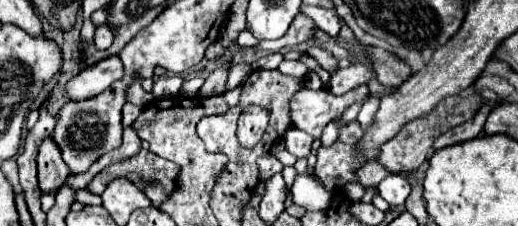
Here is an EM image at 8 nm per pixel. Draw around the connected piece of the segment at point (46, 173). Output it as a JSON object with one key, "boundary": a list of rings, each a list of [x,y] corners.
{"boundary":[[[51,135],[45,137],[39,147],[37,165],[39,165],[39,185],[43,191],[57,191],[59,187],[63,187],[63,181],[69,175],[69,167],[63,161],[61,149],[51,139]]]}

